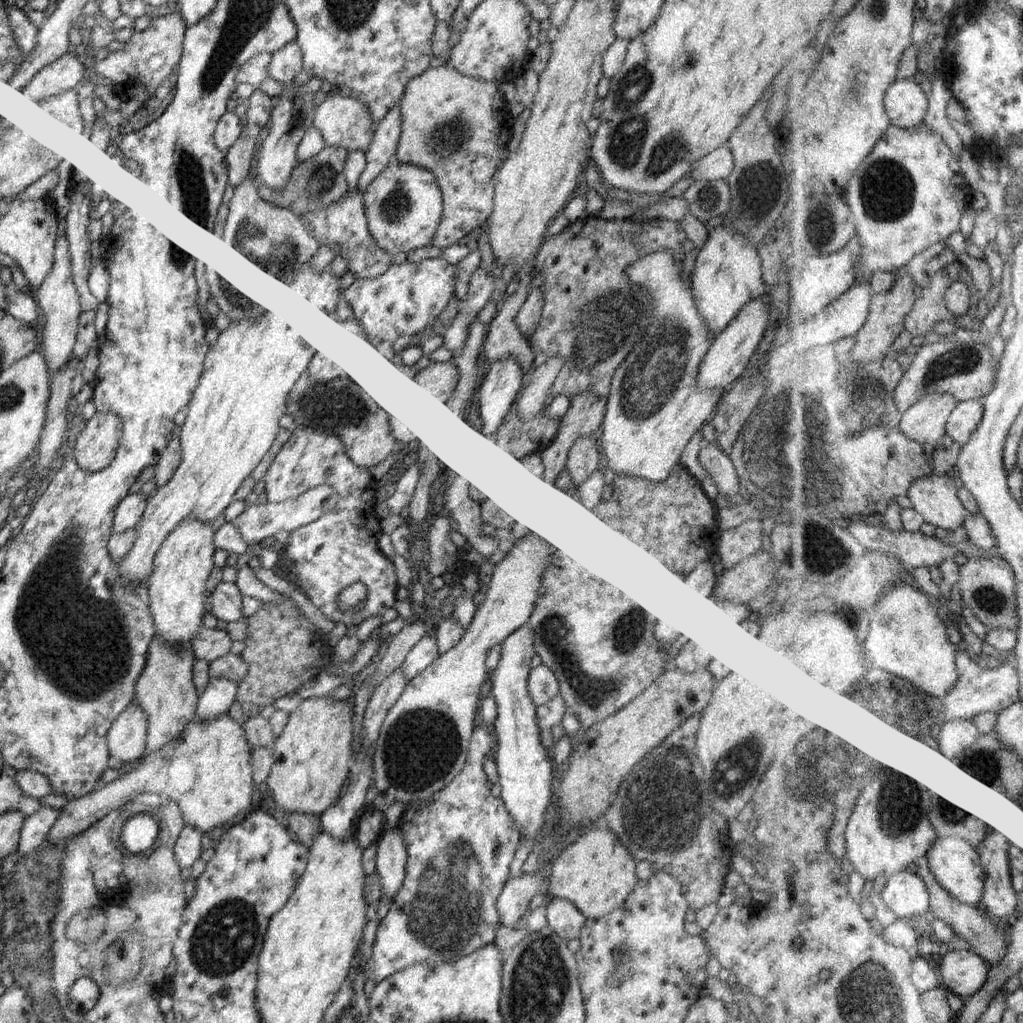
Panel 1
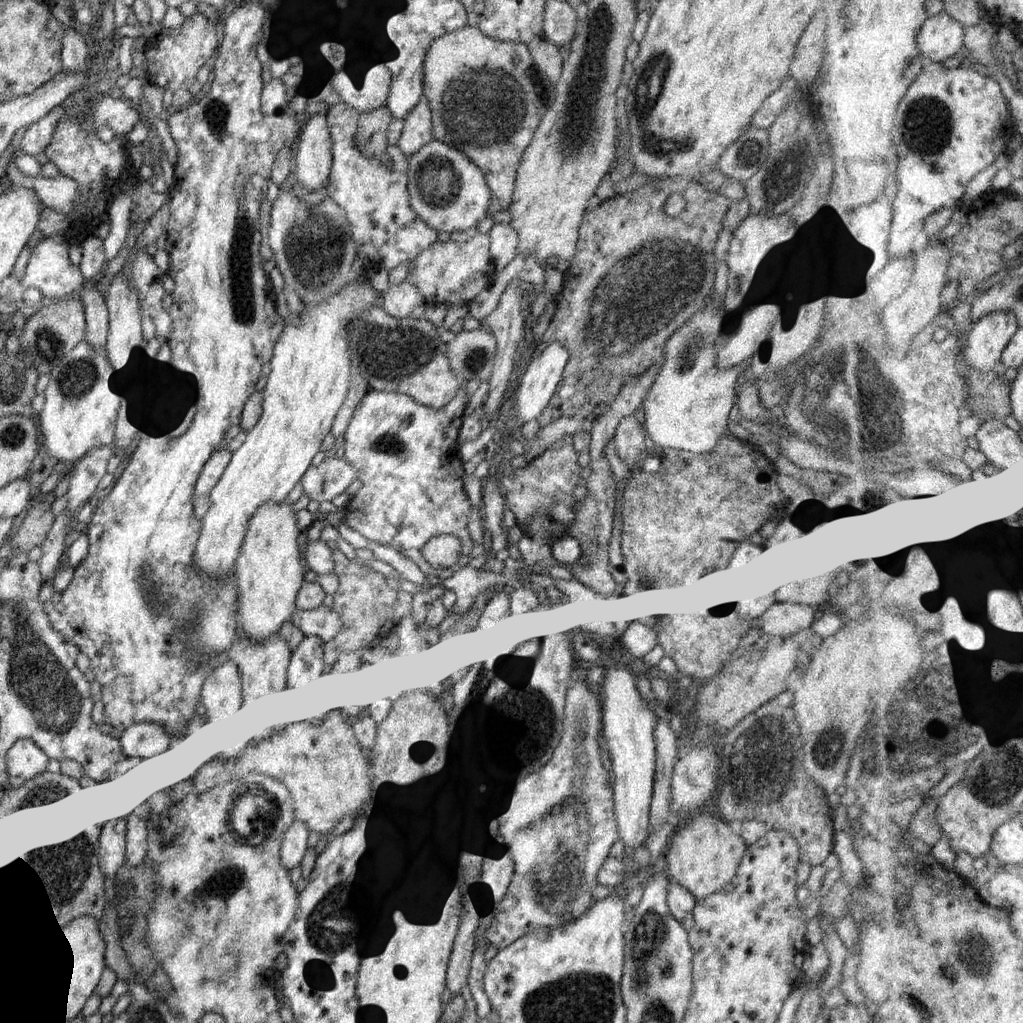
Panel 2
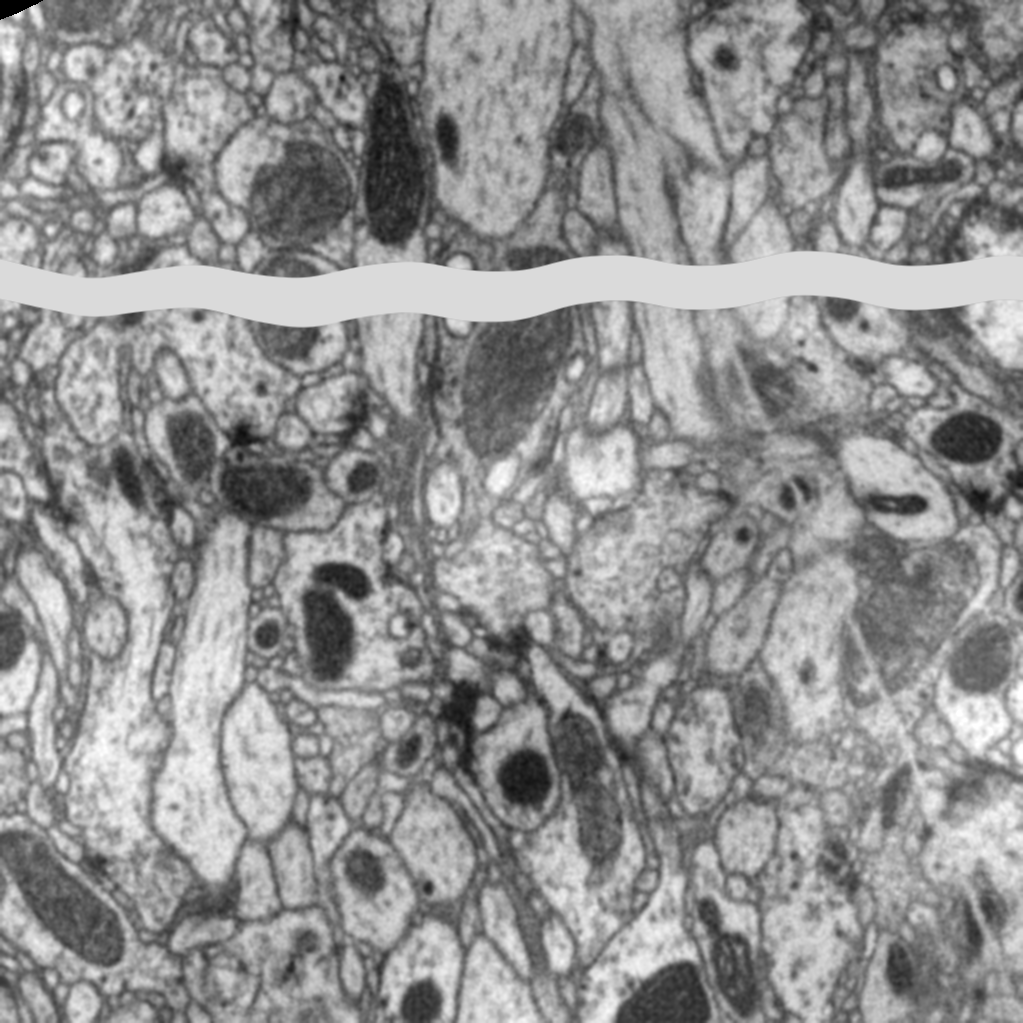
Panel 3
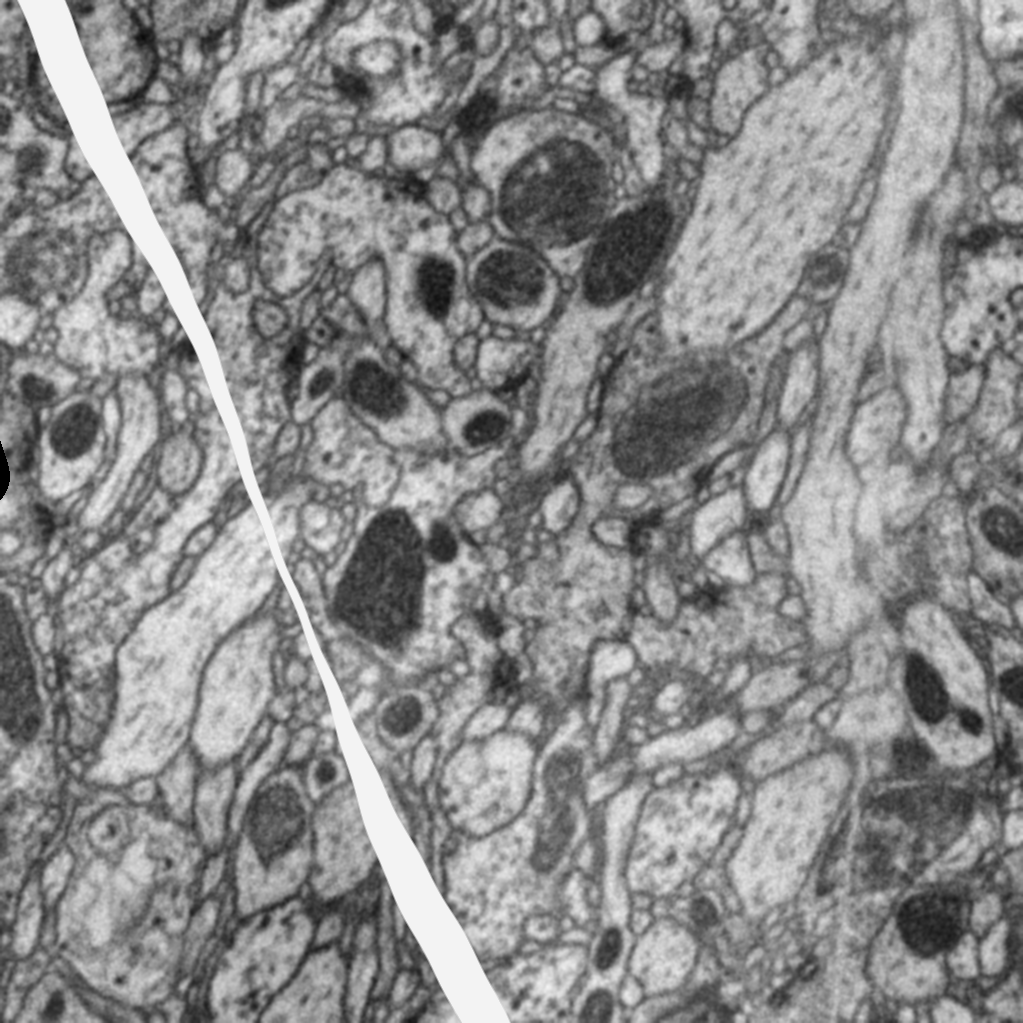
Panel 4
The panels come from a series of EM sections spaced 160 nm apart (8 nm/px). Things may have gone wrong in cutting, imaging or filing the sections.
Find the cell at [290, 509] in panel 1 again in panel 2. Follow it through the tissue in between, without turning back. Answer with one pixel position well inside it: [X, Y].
[331, 478]

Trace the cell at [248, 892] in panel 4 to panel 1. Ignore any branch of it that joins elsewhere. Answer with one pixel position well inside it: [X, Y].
[207, 770]

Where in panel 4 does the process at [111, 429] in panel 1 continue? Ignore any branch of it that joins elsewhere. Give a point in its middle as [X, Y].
[180, 461]

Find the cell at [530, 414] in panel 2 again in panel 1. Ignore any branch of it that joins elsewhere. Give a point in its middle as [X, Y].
[504, 380]

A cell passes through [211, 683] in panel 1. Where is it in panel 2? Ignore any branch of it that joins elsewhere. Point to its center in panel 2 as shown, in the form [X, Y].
[306, 670]

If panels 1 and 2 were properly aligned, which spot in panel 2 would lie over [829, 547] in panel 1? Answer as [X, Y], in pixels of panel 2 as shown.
[889, 492]

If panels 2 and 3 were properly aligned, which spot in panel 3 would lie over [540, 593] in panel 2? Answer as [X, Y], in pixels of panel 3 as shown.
[515, 662]

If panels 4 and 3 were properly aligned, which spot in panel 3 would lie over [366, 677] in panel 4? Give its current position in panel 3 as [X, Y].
[366, 733]

